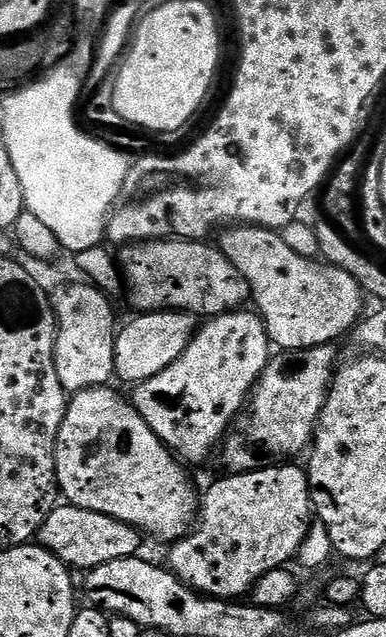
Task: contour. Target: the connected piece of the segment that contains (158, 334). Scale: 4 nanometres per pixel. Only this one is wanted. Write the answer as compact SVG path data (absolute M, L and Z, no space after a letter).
M154 311L141 313L125 328L116 332L117 356L113 366L116 378L128 385L136 385L163 373L169 365L179 361L195 334L194 316L184 311Z

